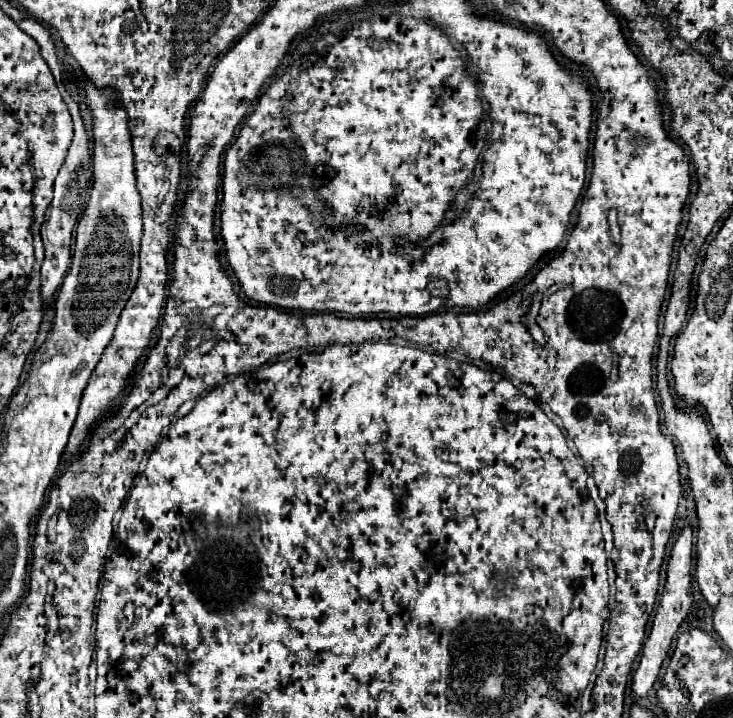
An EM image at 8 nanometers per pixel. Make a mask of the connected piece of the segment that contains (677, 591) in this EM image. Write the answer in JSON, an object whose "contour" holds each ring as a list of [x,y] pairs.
{"contour":[[[686,526],[682,530],[682,534],[678,536],[672,552],[670,552],[670,560],[668,560],[668,568],[666,568],[666,586],[664,586],[664,592],[662,592],[662,600],[660,600],[660,606],[656,610],[650,636],[648,636],[644,648],[642,648],[640,666],[638,666],[638,670],[636,670],[634,678],[632,678],[632,694],[634,694],[636,700],[642,700],[652,690],[652,686],[654,686],[658,674],[660,674],[662,662],[668,656],[674,634],[676,634],[678,626],[682,624],[682,620],[688,616],[688,610],[692,606],[692,576],[690,576],[692,568],[690,568],[690,562],[692,562],[692,528]]]}

